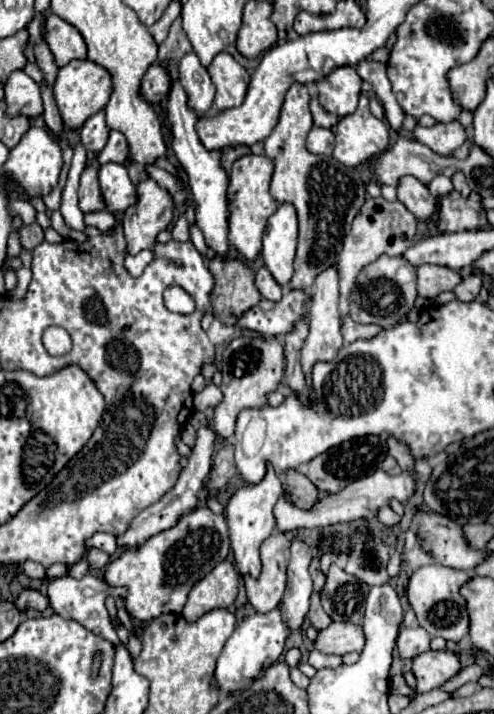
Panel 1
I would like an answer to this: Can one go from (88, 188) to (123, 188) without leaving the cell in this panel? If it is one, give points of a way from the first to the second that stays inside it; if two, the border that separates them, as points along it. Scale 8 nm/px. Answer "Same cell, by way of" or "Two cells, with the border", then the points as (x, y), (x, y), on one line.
Two cells, with the border (98, 166), (98, 182), (100, 196), (102, 196), (105, 204), (104, 210)

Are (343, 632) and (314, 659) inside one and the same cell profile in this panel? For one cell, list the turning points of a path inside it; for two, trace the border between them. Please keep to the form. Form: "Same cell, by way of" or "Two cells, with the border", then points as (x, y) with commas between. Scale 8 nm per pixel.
Two cells, with the border (310, 649), (316, 649), (317, 651), (320, 651), (321, 653), (327, 655), (342, 656)

